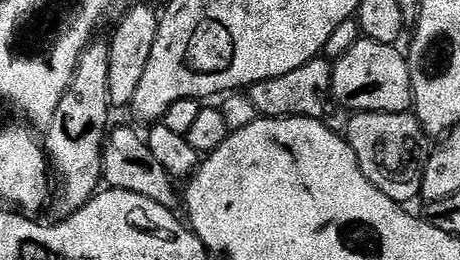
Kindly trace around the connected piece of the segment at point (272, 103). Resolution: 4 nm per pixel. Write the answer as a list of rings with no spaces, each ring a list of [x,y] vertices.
[[[318,58],[299,66],[299,70],[291,70],[291,74],[279,74],[279,78],[249,85],[247,95],[253,109],[262,117],[302,116],[318,120],[323,126],[341,134],[348,129],[351,113],[334,100],[333,87],[330,84],[332,77],[332,63],[328,59],[325,61],[325,58]]]

